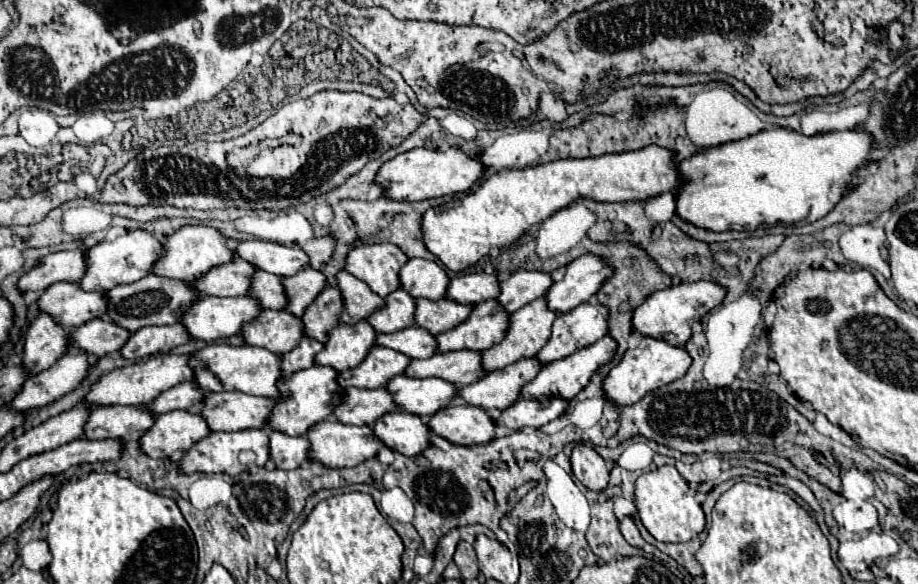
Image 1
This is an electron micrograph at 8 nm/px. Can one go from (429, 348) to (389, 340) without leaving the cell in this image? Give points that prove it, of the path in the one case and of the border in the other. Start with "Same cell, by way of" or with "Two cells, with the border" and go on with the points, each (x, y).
Same cell, by way of (421, 351)

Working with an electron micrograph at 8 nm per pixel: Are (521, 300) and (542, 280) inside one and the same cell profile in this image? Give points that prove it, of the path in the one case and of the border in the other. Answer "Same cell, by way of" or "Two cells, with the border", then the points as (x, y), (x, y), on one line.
Same cell, by way of (531, 290)

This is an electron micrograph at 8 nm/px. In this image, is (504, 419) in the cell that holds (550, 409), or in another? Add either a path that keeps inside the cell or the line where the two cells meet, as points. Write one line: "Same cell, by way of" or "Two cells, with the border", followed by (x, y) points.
Same cell, by way of (525, 418), (509, 414)

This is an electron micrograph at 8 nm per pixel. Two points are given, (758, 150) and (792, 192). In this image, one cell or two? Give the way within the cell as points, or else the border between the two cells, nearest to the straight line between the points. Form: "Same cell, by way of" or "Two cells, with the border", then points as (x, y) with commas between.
Same cell, by way of (776, 172)

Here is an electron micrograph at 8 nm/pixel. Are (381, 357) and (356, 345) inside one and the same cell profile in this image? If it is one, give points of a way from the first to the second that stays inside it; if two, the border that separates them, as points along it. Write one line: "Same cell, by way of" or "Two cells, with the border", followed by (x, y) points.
Two cells, with the border (340, 373), (361, 364), (371, 353), (371, 350), (378, 345)

